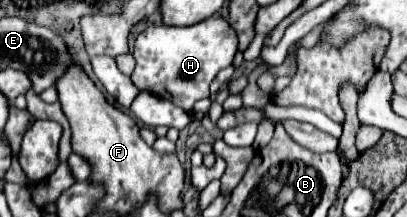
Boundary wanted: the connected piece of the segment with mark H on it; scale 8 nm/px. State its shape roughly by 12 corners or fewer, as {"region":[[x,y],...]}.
{"region":[[221,16],[149,26],[135,40],[139,90],[191,112],[231,66]]}

